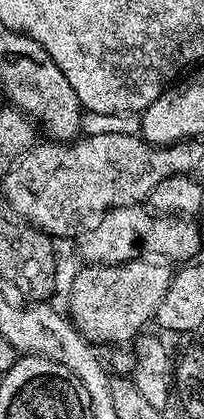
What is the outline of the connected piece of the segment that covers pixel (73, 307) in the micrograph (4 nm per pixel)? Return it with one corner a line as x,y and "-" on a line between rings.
150,257
130,259
126,263
96,263
83,266
83,271
74,275
70,283
70,311
68,318
81,335
91,343
126,343
129,344
143,330
146,322
153,320
157,307
165,299
172,276
171,264
166,261
155,261

